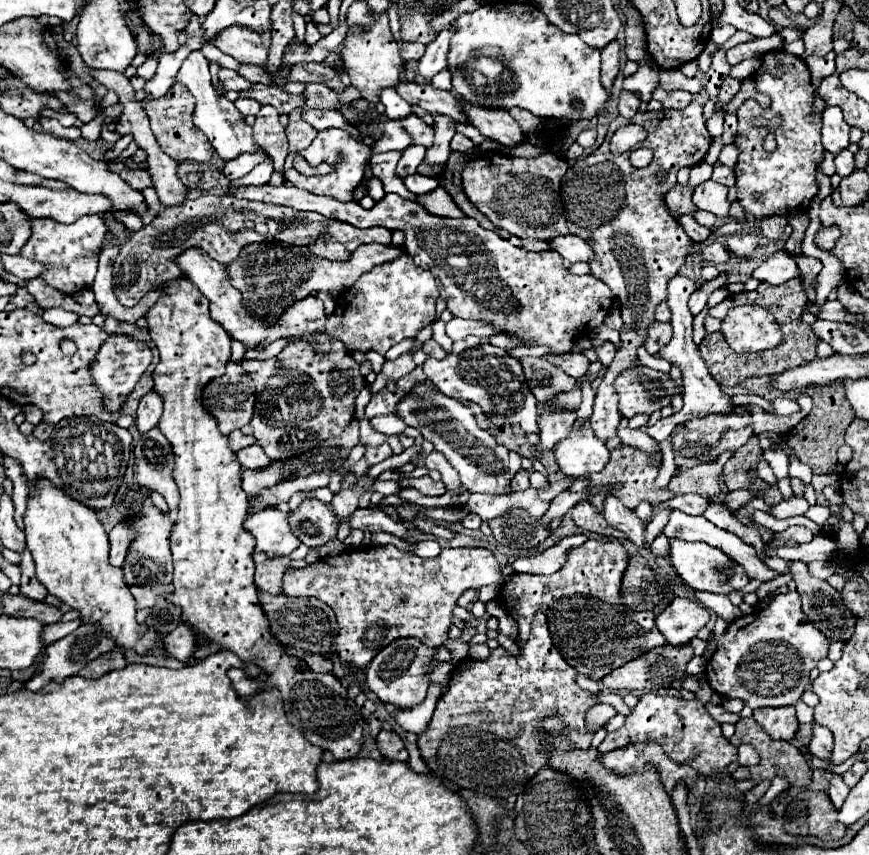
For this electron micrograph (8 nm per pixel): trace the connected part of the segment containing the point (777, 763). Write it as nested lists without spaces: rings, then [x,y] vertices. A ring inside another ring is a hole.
[[[741,718],[741,720],[735,724],[735,728],[737,728],[737,730],[735,730],[735,732],[737,732],[737,740],[735,740],[735,742],[737,742],[737,744],[741,744],[741,742],[751,744],[751,746],[757,750],[757,754],[761,754],[759,766],[735,770],[735,772],[733,772],[733,778],[735,778],[735,780],[753,780],[753,782],[757,784],[757,782],[761,782],[761,780],[765,780],[765,778],[771,778],[771,776],[777,776],[777,774],[779,774],[779,776],[785,776],[791,786],[797,786],[797,788],[809,786],[809,782],[811,782],[811,768],[809,768],[805,756],[803,756],[795,746],[791,746],[789,742],[783,742],[783,740],[773,740],[773,738],[769,738],[769,736],[759,728],[759,724],[757,724],[753,718]]]

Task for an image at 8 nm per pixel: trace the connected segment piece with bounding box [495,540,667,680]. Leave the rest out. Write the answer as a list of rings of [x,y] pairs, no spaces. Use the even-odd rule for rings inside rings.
[[[587,540],[579,548],[571,548],[567,552],[565,564],[551,576],[535,576],[535,574],[513,574],[505,584],[501,584],[499,596],[495,598],[507,614],[517,622],[519,626],[519,640],[525,642],[530,635],[530,626],[536,612],[543,612],[547,616],[549,632],[553,646],[561,652],[565,662],[575,668],[579,674],[589,676],[591,680],[601,680],[611,670],[623,666],[625,662],[637,658],[639,654],[665,646],[665,636],[655,626],[655,614],[653,612],[619,612],[619,588],[621,578],[627,568],[627,550],[621,542],[601,542],[601,540]]]

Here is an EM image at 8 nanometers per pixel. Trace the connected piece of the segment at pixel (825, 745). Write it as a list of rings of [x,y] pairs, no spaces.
[[[813,724],[813,738],[809,742],[809,750],[817,758],[829,758],[829,752],[833,748],[833,734],[819,724]]]

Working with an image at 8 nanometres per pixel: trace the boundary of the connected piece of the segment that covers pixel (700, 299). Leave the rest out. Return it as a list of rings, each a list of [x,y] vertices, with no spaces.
[[[721,273],[713,280],[707,281],[692,293],[689,298],[688,306],[693,316],[698,315],[707,305],[707,300],[714,290],[725,286],[726,276],[727,273]]]

